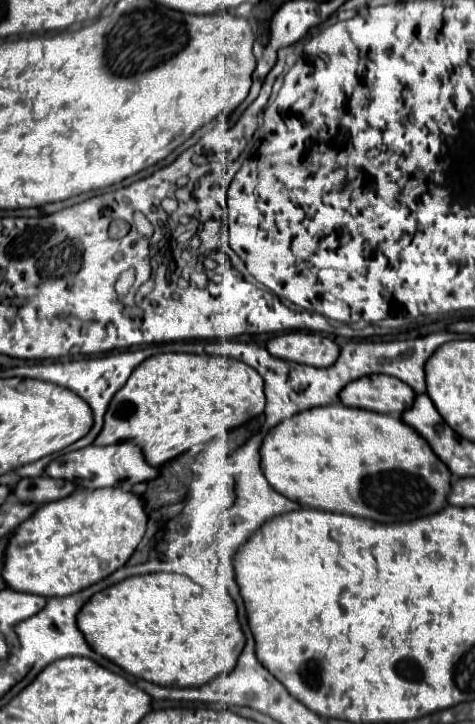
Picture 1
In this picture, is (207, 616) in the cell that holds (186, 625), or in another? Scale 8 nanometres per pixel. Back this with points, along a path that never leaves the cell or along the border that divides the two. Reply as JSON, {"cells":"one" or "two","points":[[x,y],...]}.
{"cells":"one","points":[[201,613]]}

